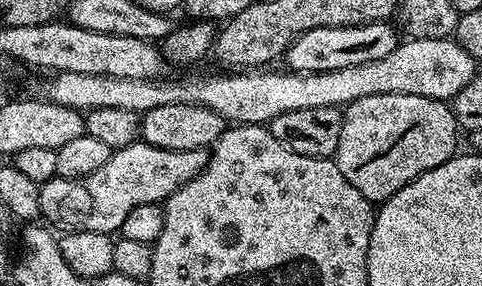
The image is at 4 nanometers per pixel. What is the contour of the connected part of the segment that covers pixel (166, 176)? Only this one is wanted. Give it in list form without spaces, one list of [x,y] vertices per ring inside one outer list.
[[[141,140],[111,153],[110,159],[96,172],[83,178],[49,178],[38,187],[41,217],[49,225],[63,226],[62,230],[86,231],[113,235],[121,231],[128,212],[140,204],[165,203],[188,180],[206,167],[210,150],[169,150],[156,148]]]

